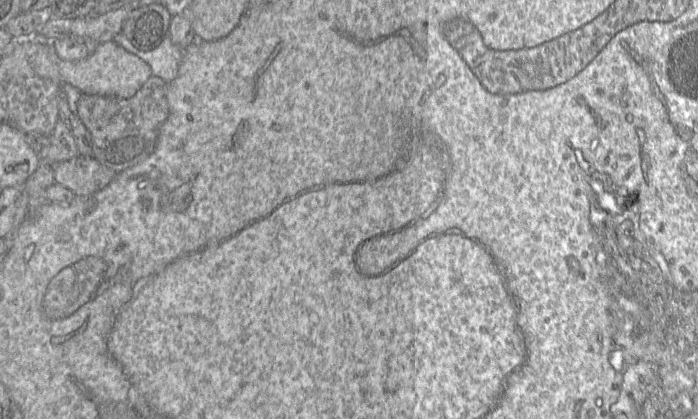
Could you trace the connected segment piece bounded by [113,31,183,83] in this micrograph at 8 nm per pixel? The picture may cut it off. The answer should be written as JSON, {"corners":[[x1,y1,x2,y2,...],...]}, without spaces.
{"corners":[[169,31,164,40,150,51,137,49,122,32,118,33,113,40,128,52,144,60,151,67,152,75,160,77,166,83,176,78,182,61,183,49,172,42]]}

